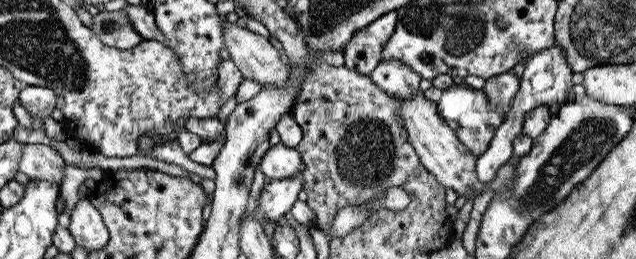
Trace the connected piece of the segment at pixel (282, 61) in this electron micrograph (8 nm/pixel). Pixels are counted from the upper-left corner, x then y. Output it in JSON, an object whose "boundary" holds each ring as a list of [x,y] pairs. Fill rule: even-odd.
{"boundary":[[[222,18],[224,26],[225,48],[230,52],[231,60],[239,67],[245,79],[251,79],[261,84],[262,87],[281,87],[287,83],[292,68],[287,59],[271,45],[267,37],[255,34],[241,25],[231,24],[226,18]]]}

